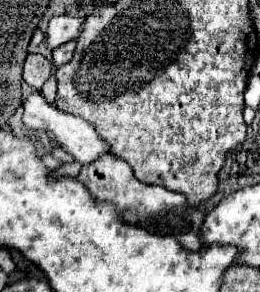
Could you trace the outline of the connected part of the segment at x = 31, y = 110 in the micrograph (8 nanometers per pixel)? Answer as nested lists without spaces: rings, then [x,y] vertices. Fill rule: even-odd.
[[[31,93],[23,101],[23,123],[25,123],[27,129],[41,129],[41,131],[51,133],[55,137],[57,145],[61,149],[65,149],[67,153],[71,153],[75,157],[75,161],[79,161],[81,165],[89,165],[101,153],[107,153],[109,151],[109,145],[105,141],[101,141],[101,137],[95,133],[95,129],[85,119],[75,117],[75,115],[61,113],[55,105],[47,103],[47,99],[41,93]]]

